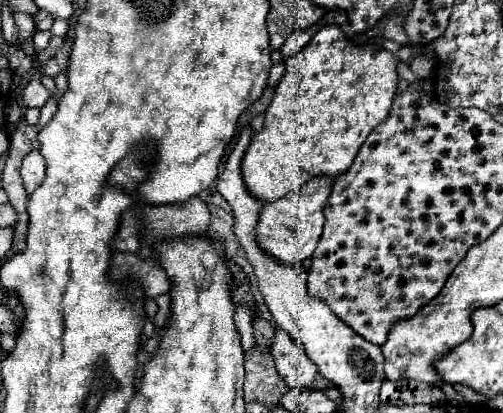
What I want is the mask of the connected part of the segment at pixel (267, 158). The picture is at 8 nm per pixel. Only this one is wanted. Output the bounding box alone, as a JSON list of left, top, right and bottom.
[241,25,415,203]

